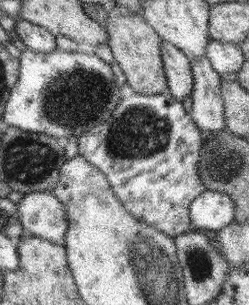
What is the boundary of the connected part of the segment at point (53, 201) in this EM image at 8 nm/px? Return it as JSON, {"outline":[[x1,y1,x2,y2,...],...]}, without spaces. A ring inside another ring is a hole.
{"outline":[[52,192,25,193,17,203,17,215,27,235,65,245,67,212]]}

